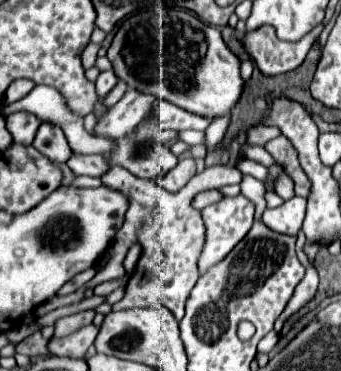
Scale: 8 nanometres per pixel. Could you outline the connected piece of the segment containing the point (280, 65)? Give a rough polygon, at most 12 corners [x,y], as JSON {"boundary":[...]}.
{"boundary":[[318,24],[298,42],[284,42],[272,26],[246,32],[240,42],[274,76],[296,70],[321,32]]}

